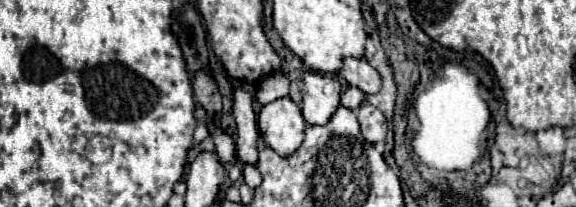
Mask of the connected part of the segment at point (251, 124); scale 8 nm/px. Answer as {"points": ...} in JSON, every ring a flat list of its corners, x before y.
{"points":[[229,78,233,88,233,118,237,122,237,158,243,164,255,164,257,154,257,118,253,112,253,98,247,90,241,88,237,78]]}

